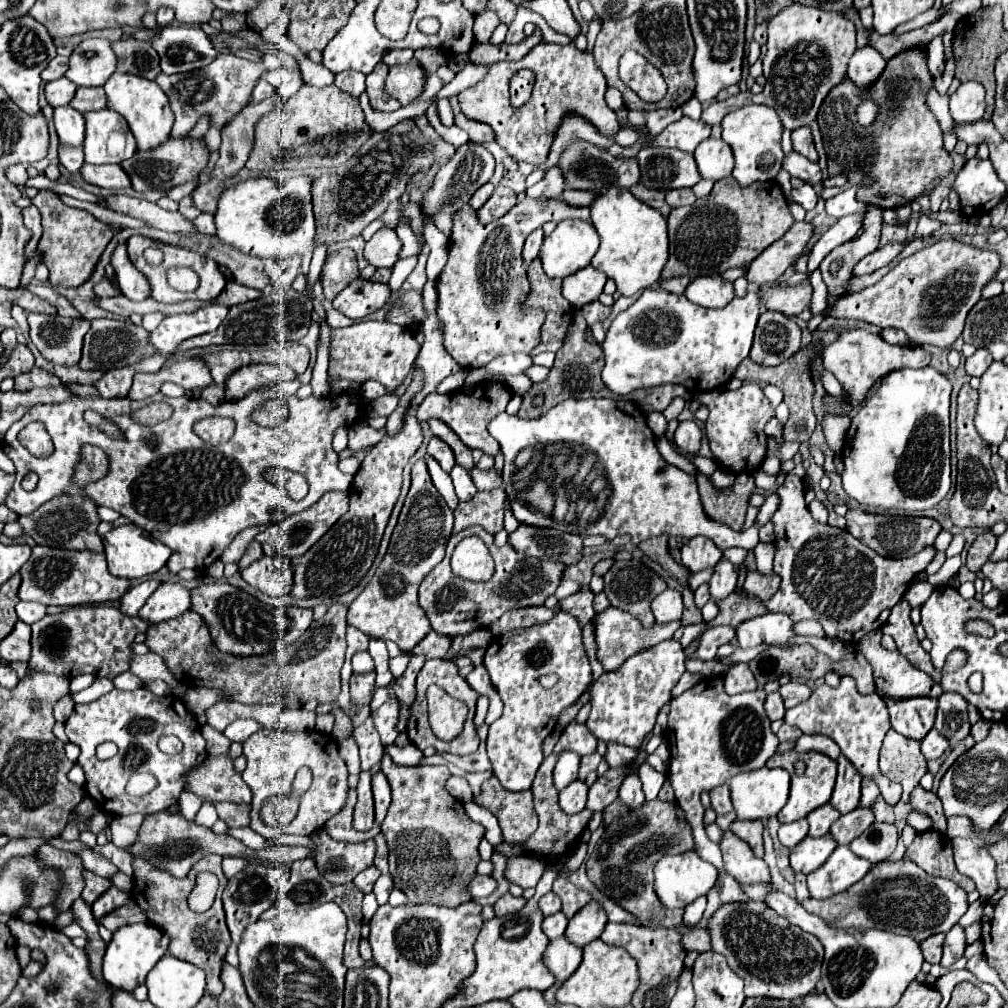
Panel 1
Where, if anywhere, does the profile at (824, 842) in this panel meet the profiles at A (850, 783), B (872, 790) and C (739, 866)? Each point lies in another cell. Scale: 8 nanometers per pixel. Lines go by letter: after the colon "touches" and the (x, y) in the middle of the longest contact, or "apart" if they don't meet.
A: apart
B: apart
C: apart

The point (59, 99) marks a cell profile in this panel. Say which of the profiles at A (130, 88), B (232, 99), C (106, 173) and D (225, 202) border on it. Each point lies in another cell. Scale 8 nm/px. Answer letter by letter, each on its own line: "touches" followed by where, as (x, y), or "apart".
A: apart
B: apart
C: apart
D: apart

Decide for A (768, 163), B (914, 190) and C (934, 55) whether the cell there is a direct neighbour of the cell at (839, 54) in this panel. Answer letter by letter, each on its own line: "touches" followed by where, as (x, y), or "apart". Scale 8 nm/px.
A: touches (773, 109)
B: touches (827, 95)
C: apart

